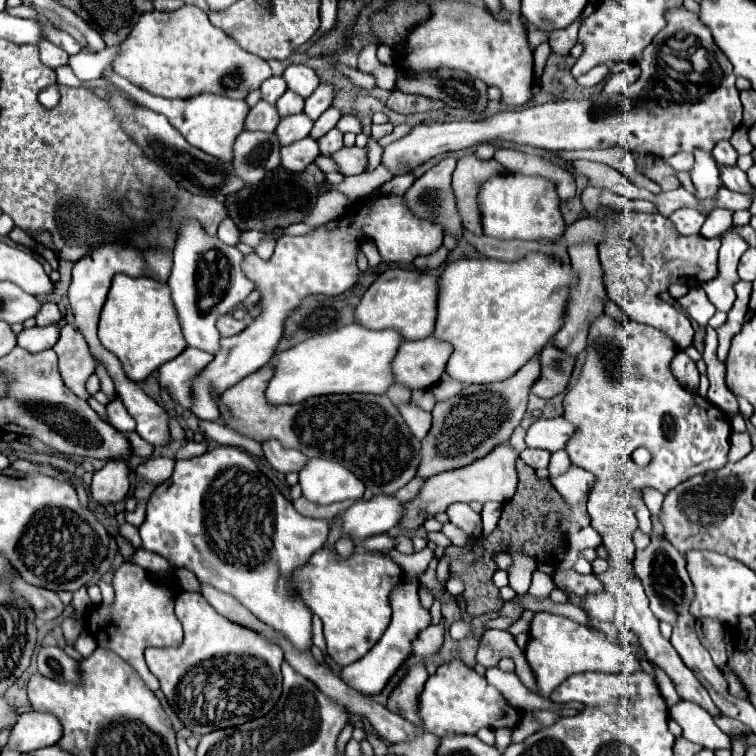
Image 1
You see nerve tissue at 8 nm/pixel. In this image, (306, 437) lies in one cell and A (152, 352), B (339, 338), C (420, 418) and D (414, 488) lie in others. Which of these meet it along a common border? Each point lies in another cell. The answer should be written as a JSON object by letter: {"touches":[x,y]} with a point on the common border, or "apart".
{"A":"apart","B":{"touches":[311,396]},"C":{"touches":[407,424]},"D":{"touches":[406,484]}}

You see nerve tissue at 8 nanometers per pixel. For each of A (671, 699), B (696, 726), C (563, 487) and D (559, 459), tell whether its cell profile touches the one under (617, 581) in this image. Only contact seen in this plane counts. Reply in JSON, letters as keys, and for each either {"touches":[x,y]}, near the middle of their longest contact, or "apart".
{"A":{"touches":[672,683]},"B":{"touches":[699,706]},"C":{"touches":[589,472]},"D":{"touches":[568,455]}}

